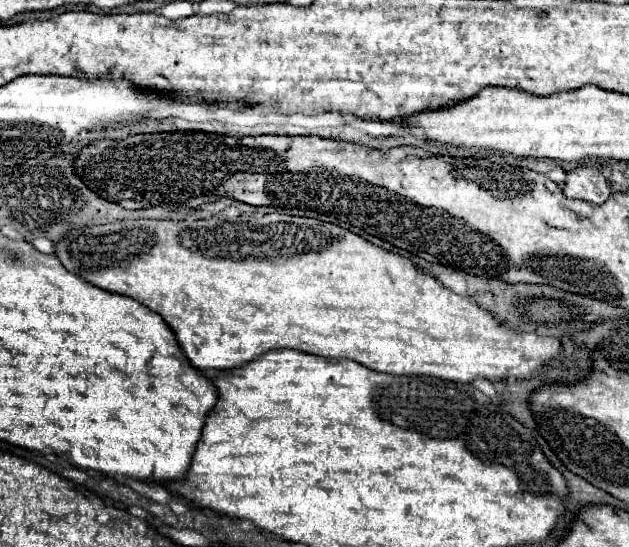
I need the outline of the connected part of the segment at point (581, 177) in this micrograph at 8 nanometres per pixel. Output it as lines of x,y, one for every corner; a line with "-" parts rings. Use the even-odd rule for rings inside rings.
578,167
568,173
564,195
568,199
588,201
590,205
602,205
612,195
612,189
608,179
596,167

